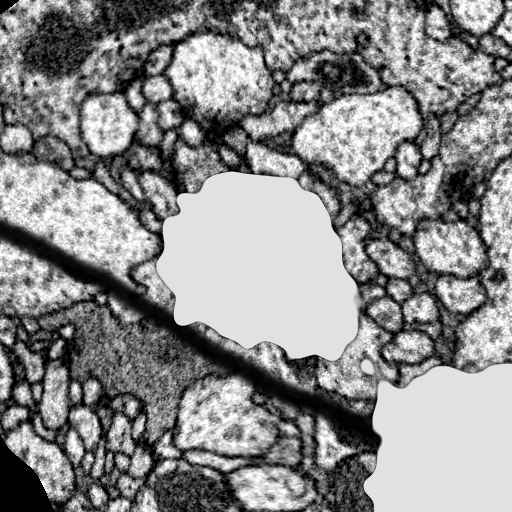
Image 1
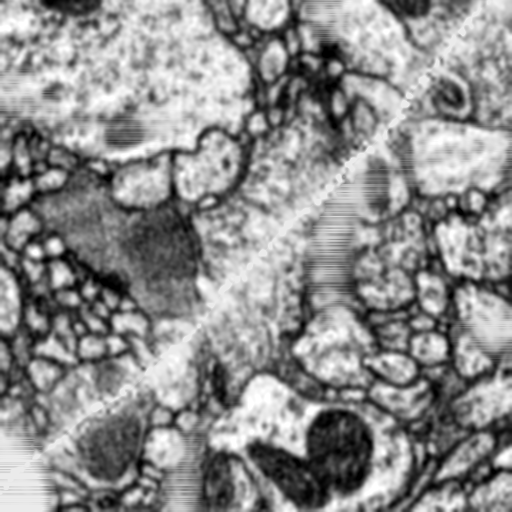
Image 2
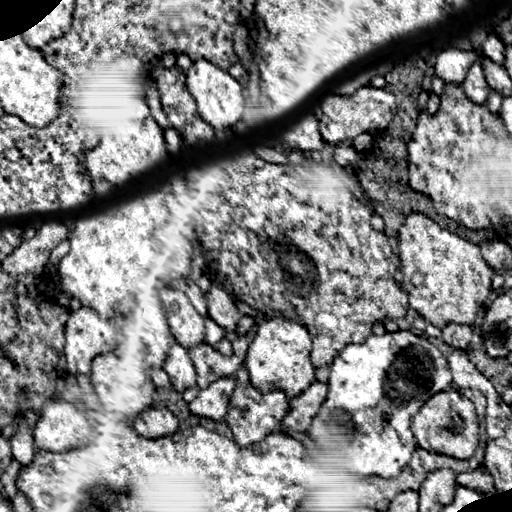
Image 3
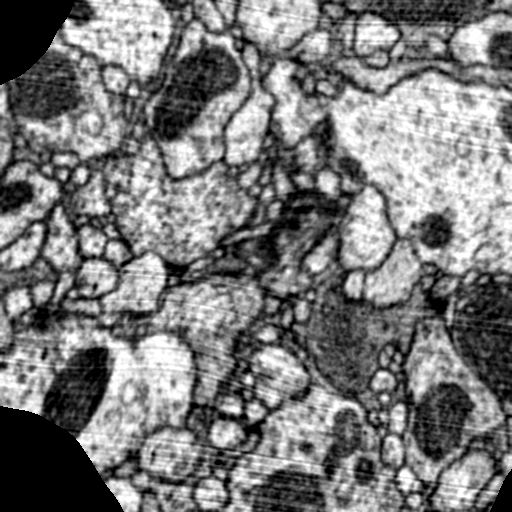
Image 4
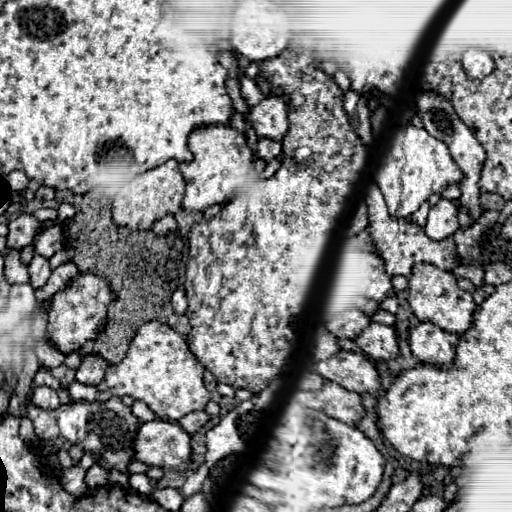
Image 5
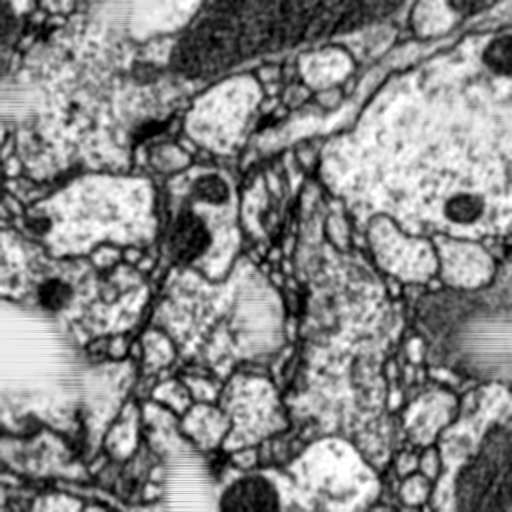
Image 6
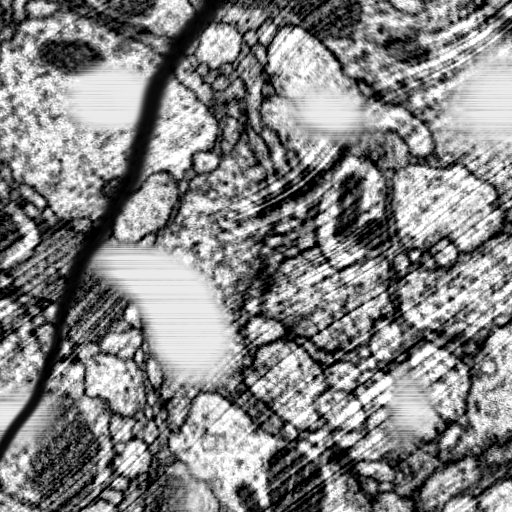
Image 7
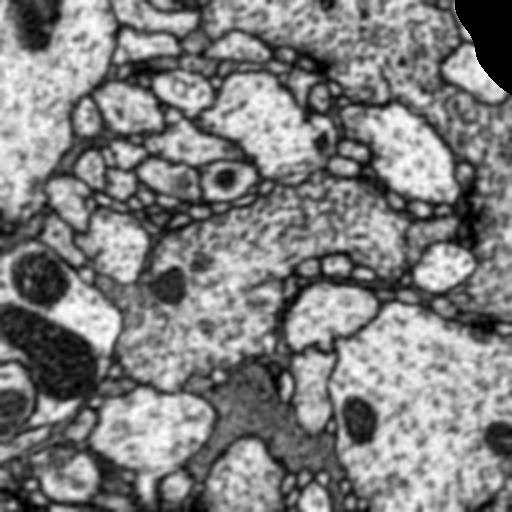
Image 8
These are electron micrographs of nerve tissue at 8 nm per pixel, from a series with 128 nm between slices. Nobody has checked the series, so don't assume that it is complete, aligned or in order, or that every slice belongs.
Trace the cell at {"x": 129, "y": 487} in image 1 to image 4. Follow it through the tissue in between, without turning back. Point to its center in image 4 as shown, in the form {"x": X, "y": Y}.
{"x": 447, "y": 399}

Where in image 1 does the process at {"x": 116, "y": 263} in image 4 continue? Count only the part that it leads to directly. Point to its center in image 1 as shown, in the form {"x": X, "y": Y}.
{"x": 385, "y": 312}

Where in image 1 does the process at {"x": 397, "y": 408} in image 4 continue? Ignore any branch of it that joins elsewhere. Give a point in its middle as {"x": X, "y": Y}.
{"x": 86, "y": 424}

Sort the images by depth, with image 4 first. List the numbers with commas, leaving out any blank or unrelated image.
4, 6, 7, 2, 1, 5, 8, 3

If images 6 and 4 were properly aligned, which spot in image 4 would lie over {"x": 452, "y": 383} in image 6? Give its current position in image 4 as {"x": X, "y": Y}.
{"x": 318, "y": 375}

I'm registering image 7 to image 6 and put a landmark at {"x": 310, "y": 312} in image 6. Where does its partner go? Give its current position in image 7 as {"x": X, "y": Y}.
{"x": 230, "y": 278}

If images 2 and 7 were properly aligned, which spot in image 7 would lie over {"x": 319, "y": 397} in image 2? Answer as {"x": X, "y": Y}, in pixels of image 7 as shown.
{"x": 274, "y": 428}

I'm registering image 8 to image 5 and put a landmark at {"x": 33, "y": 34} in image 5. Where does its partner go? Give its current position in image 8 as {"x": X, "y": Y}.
{"x": 488, "y": 439}

